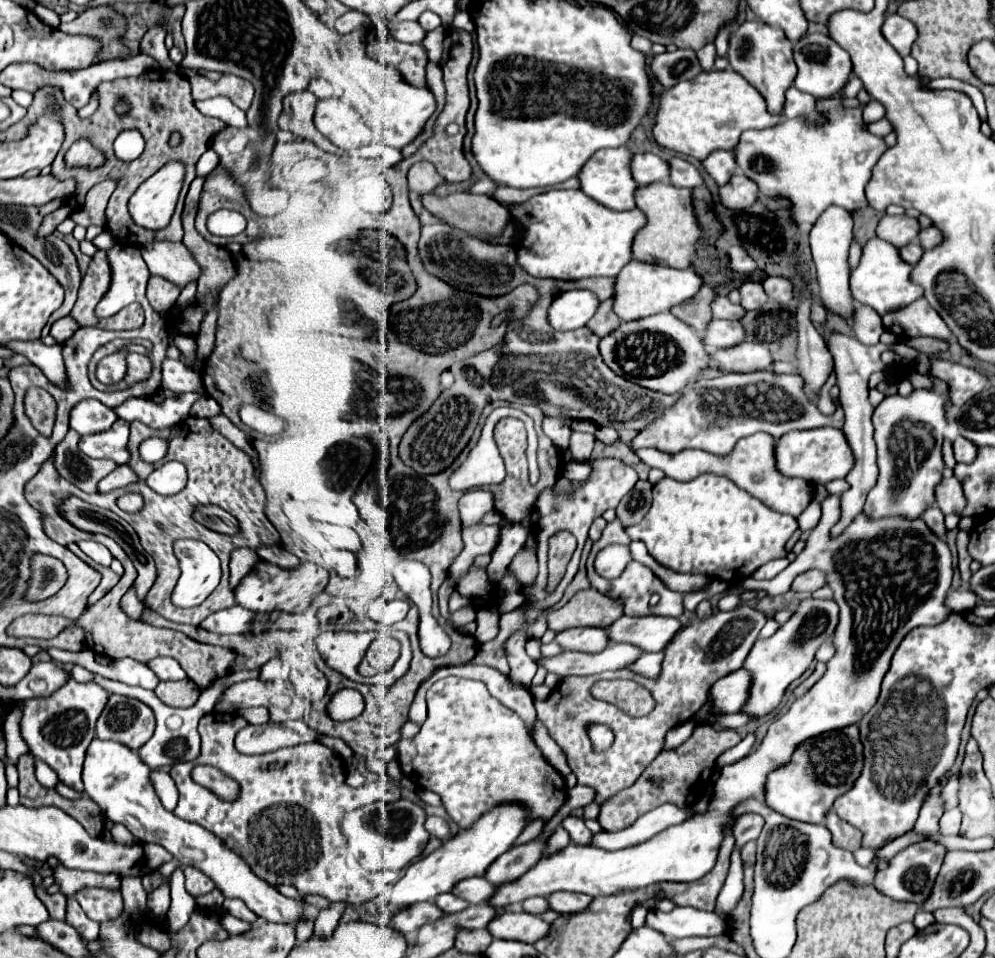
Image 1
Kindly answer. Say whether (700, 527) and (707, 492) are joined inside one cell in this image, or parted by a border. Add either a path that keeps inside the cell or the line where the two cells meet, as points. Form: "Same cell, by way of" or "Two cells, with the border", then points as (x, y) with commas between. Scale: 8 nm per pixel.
Same cell, by way of (703, 510)

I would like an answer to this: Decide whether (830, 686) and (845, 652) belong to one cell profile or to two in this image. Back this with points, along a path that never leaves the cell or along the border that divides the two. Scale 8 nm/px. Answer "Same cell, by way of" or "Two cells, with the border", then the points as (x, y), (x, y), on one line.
Same cell, by way of (835, 669)

